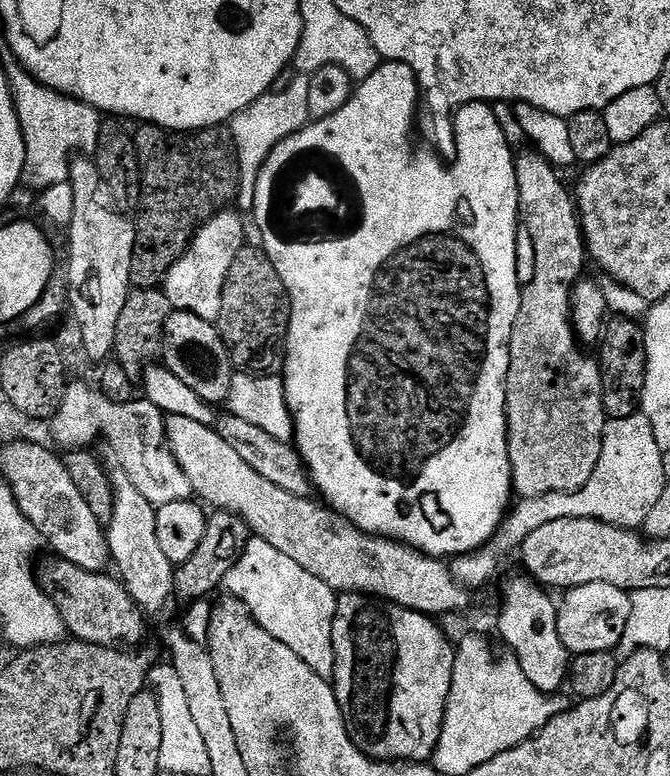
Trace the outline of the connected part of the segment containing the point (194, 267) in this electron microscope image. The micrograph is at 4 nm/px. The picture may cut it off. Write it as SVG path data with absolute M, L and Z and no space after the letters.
M220 216L219 220L214 220L200 233L199 240L193 245L193 252L174 262L164 278L162 290L175 311L189 312L203 320L217 320L222 310L222 290L226 274L230 274L230 266L234 258L238 258L236 249L242 250L246 246L245 228L245 218L236 220L235 216Z

